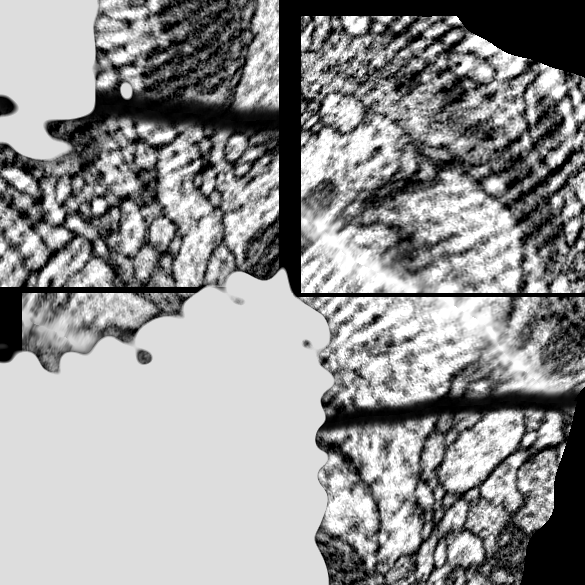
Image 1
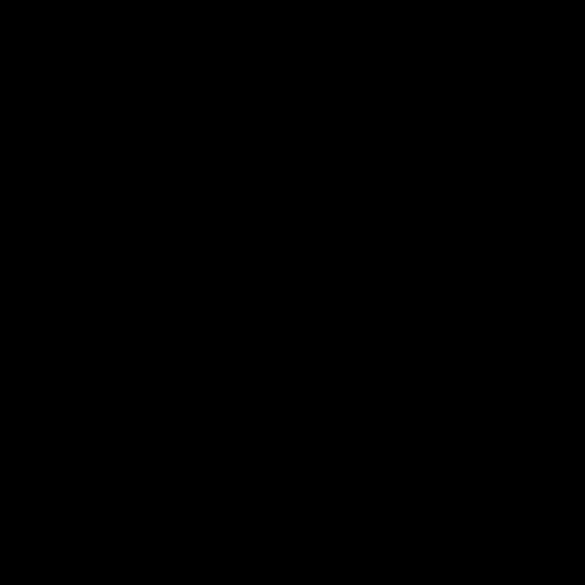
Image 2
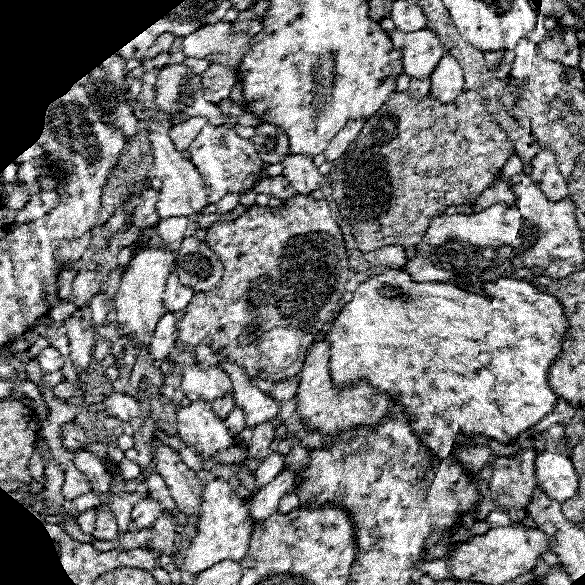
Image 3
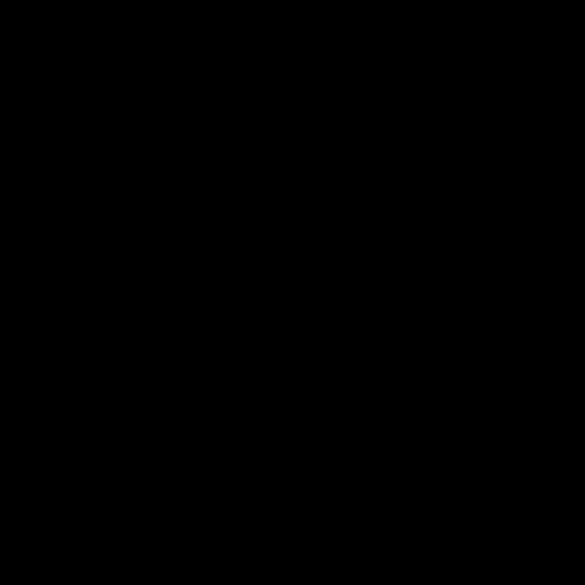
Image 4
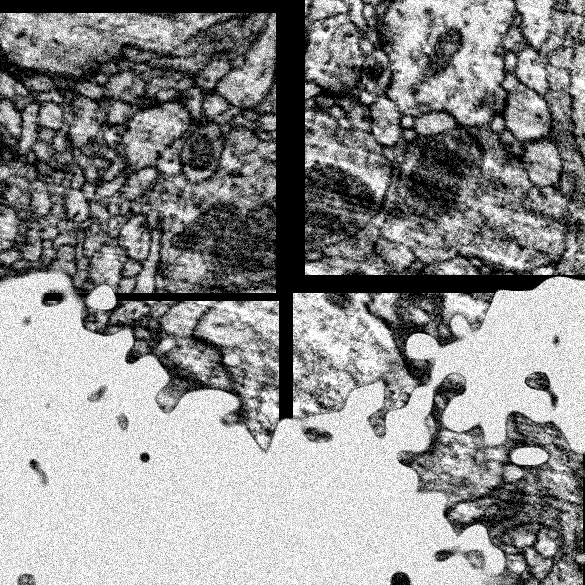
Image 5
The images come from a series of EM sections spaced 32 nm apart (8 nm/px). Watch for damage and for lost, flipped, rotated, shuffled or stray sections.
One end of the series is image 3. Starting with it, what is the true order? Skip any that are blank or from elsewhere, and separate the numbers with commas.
3, 5, 1

